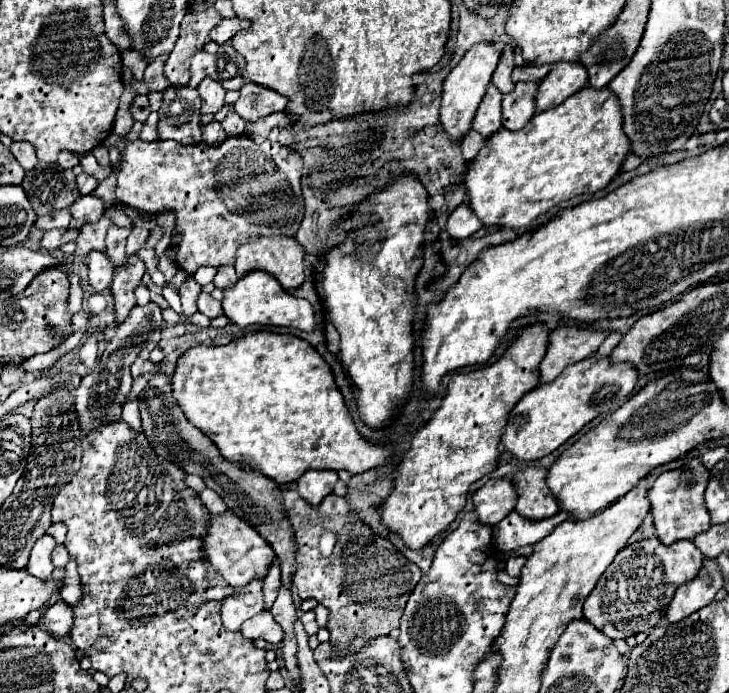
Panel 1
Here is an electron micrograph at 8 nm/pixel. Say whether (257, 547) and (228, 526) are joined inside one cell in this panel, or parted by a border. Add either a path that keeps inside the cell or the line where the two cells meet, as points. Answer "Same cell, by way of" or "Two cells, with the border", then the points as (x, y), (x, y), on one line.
Same cell, by way of (257, 546), (238, 536)

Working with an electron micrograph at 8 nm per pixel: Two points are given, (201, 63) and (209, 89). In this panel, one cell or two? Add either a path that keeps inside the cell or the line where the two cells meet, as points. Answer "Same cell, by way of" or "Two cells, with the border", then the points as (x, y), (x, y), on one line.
Two cells, with the border (197, 88), (200, 86), (200, 83), (206, 77), (211, 77), (212, 79), (220, 81)

